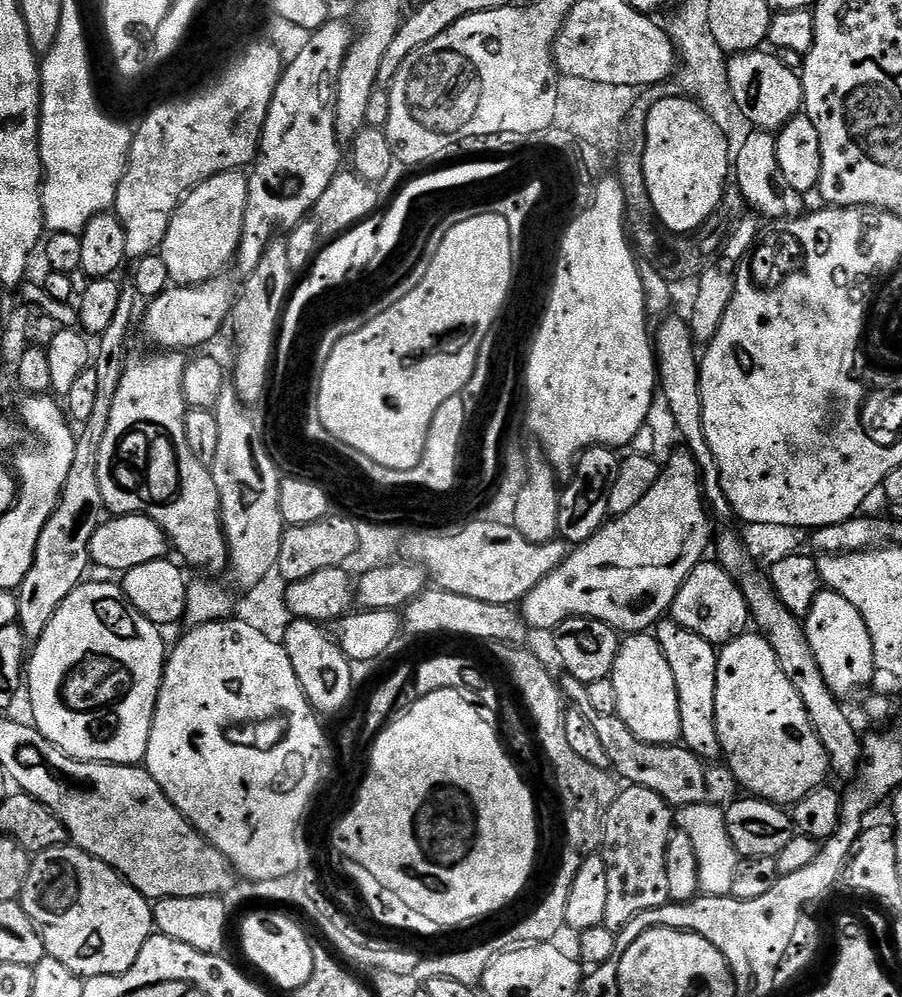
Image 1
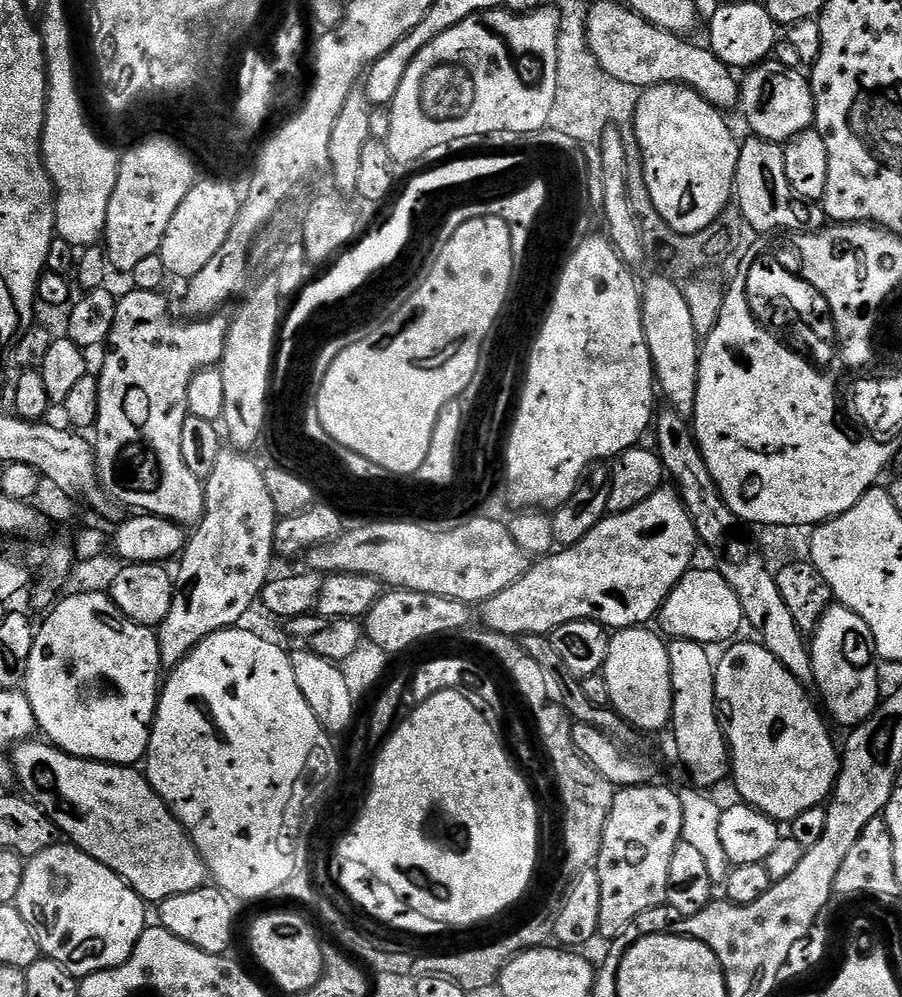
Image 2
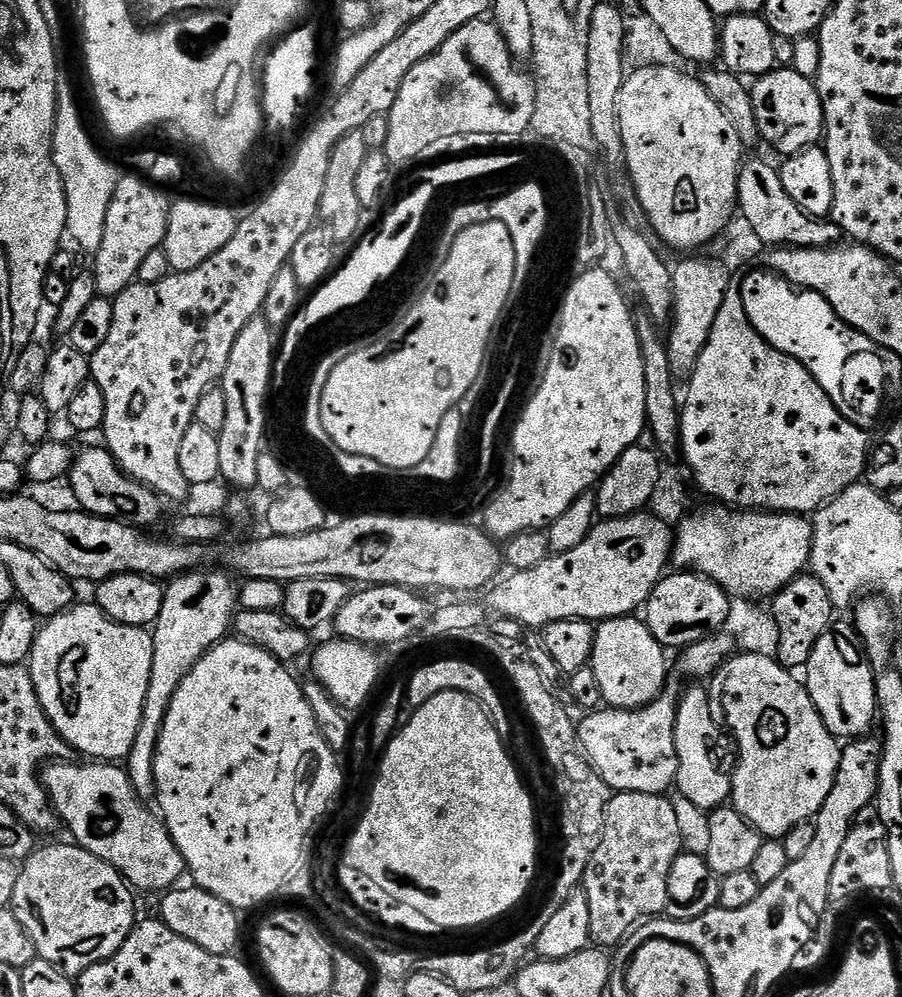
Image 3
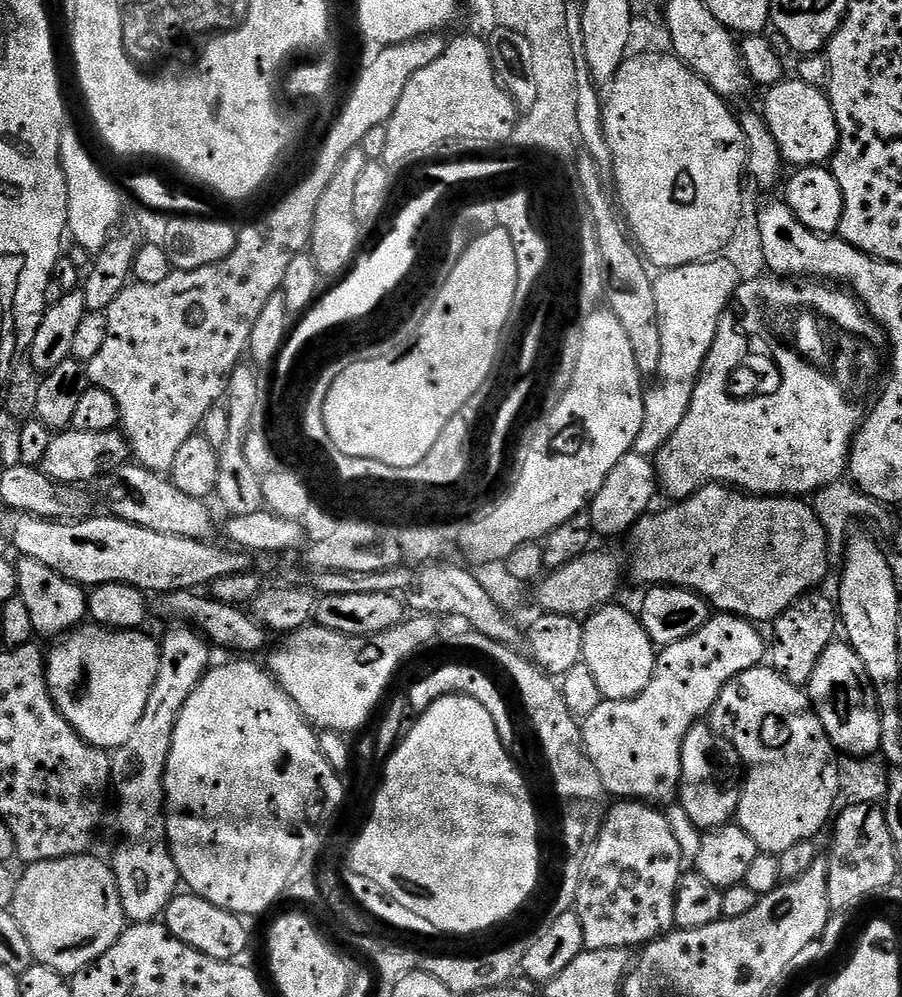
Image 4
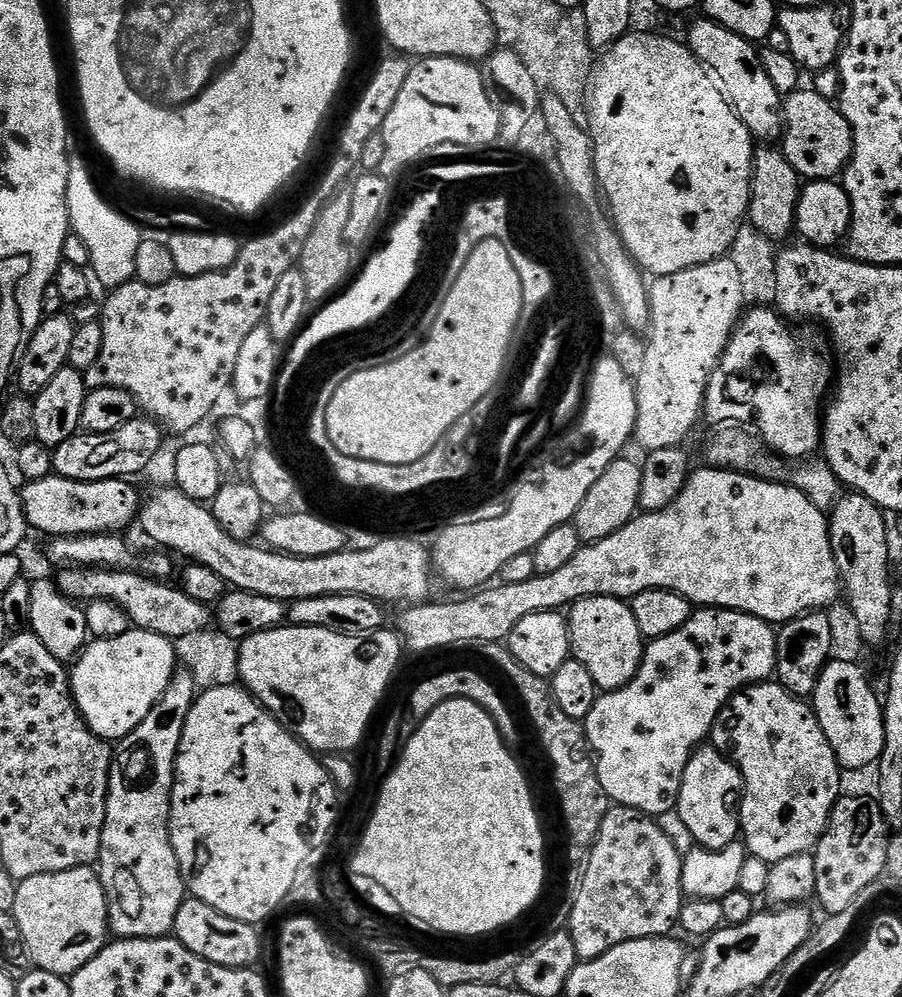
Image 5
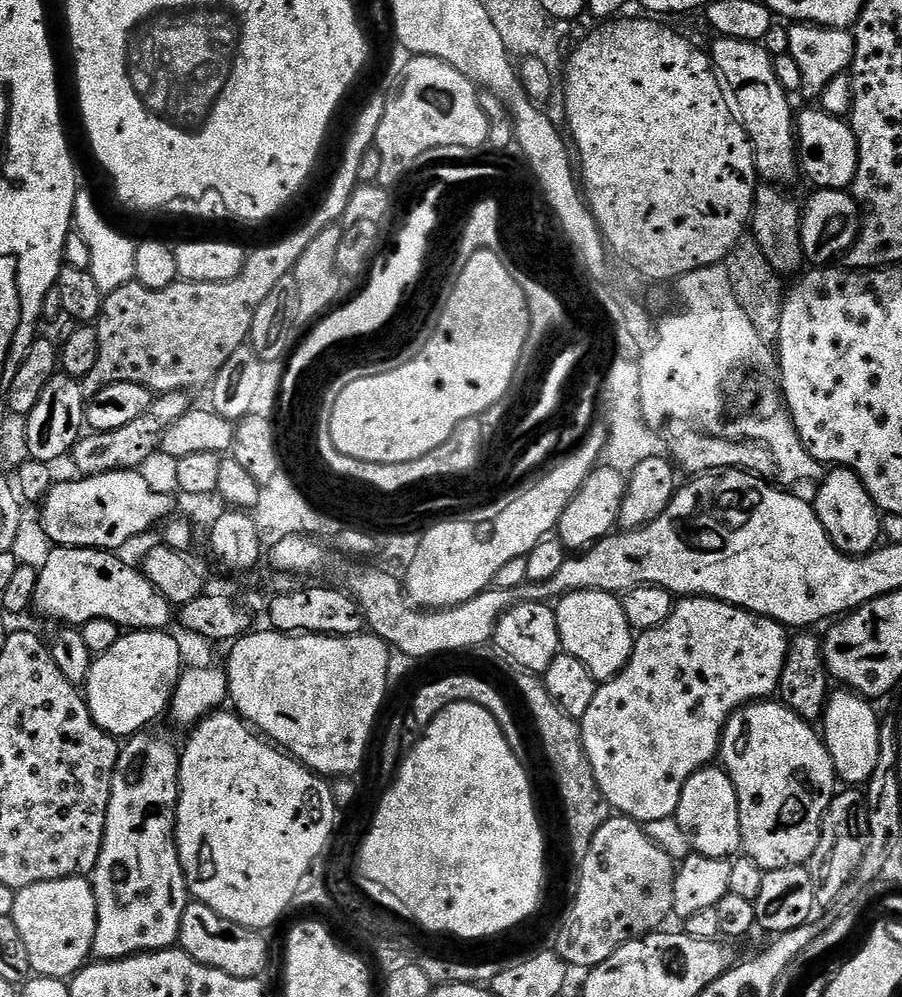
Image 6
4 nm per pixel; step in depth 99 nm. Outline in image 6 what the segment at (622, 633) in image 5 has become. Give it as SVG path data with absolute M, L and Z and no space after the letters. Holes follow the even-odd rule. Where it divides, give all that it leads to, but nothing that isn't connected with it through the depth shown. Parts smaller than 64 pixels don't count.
M582 590L559 597L555 605L561 649L578 658L598 682L613 680L630 662L634 633L620 602L621 597L610 592Z

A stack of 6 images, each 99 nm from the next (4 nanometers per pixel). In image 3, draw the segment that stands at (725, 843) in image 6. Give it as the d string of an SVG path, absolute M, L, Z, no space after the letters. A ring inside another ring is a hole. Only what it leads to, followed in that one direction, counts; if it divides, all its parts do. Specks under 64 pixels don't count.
M704 686L689 688L692 689L685 696L683 693L676 705L674 746L678 750L678 774L674 788L679 795L685 796L689 802L694 802L694 806L698 806L703 812L711 813L713 808L723 808L732 799L738 752L734 747L733 737L722 727L714 711L713 697L712 700L708 697Z

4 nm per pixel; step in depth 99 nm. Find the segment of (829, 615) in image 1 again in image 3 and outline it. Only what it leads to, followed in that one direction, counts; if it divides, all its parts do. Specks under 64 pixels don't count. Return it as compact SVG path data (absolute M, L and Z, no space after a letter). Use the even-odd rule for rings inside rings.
M833 623L832 627L818 638L814 654L806 665L806 687L822 722L832 731L833 736L844 742L869 735L872 719L878 716L876 707L876 677L868 658L864 654L864 643L851 623Z

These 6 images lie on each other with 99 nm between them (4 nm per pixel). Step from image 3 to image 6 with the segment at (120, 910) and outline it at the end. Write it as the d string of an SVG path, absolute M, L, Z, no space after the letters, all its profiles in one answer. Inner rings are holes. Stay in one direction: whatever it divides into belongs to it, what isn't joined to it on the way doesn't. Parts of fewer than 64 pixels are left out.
M71 876L65 880L51 880L50 882L38 882L34 886L26 886L21 892L17 892L14 910L11 914L14 926L18 926L18 934L22 934L22 942L26 942L26 954L30 954L30 966L36 976L49 976L55 980L67 981L76 975L81 968L89 963L92 956L92 943L94 942L94 930L96 929L96 895L91 883L79 876Z

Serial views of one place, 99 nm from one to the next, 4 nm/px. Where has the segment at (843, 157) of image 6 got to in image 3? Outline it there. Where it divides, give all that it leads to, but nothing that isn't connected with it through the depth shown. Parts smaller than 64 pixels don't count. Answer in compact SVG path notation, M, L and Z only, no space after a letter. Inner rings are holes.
M780 66L759 77L751 85L752 105L754 106L754 118L758 118L758 130L760 139L765 145L769 144L776 152L781 152L781 157L796 156L799 152L805 152L807 148L817 147L824 139L824 111L820 95L813 81L802 78L790 66Z

